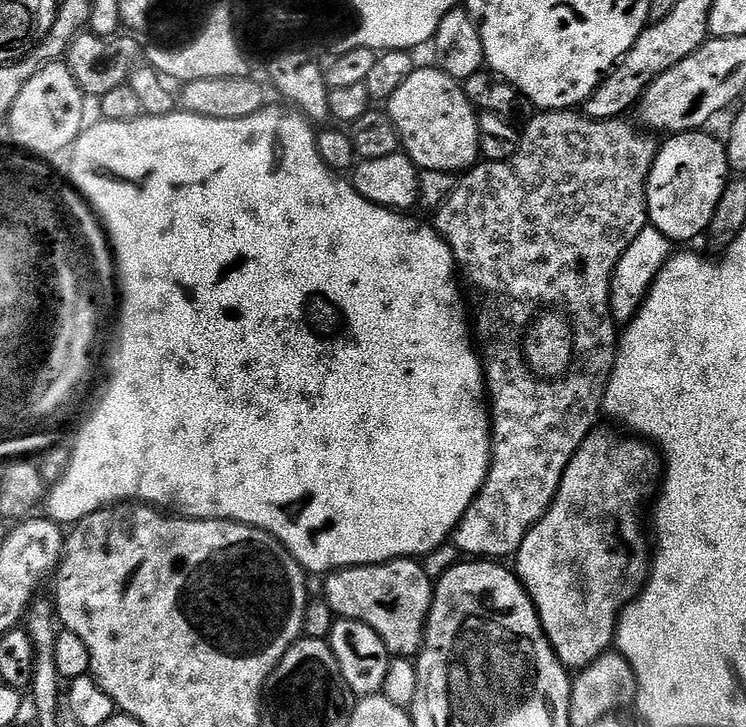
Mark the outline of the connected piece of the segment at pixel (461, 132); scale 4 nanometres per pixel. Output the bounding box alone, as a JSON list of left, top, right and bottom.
[386,67,480,174]

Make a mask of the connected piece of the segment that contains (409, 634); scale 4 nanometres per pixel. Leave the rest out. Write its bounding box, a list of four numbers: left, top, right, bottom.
[322,558,434,658]

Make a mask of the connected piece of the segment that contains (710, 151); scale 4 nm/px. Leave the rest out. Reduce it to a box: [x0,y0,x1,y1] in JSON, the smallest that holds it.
[648,130,730,241]

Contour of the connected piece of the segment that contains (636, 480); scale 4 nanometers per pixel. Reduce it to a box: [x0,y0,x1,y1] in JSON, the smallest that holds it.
[514,430,662,670]

